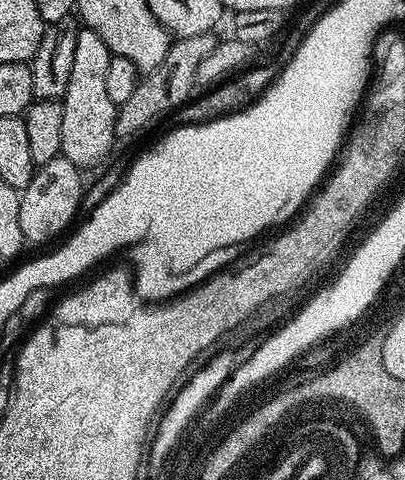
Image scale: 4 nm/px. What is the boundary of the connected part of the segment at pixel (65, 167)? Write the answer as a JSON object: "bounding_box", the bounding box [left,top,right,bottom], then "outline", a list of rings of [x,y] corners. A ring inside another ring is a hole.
{"bounding_box":[18,156,83,243],"outline":[[[61,156],[48,160],[48,164],[35,169],[32,180],[20,191],[18,199],[20,232],[27,243],[50,242],[57,234],[65,235],[71,229],[70,221],[73,220],[74,213],[79,213],[82,205],[82,174],[83,171],[72,164],[72,160]]]}

